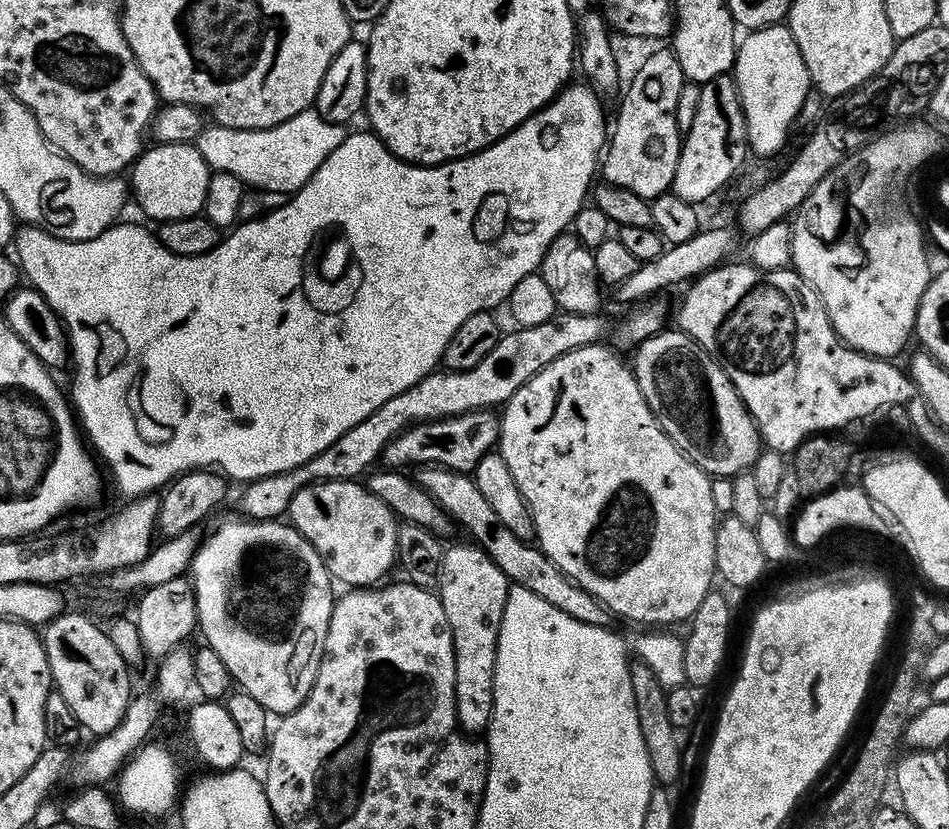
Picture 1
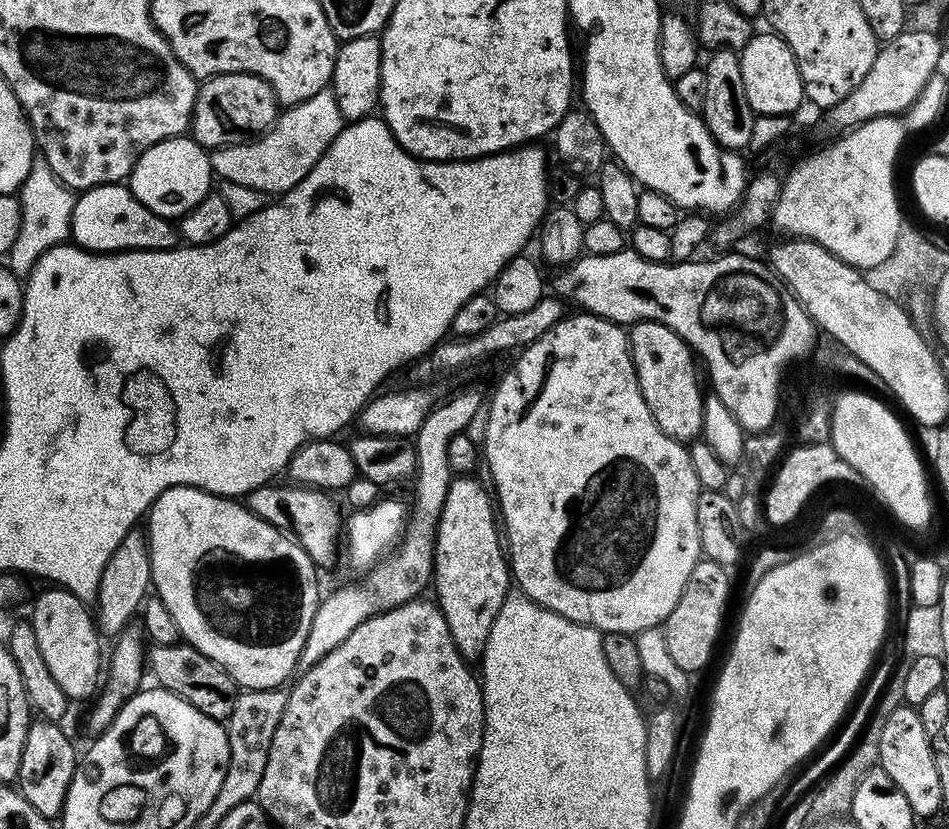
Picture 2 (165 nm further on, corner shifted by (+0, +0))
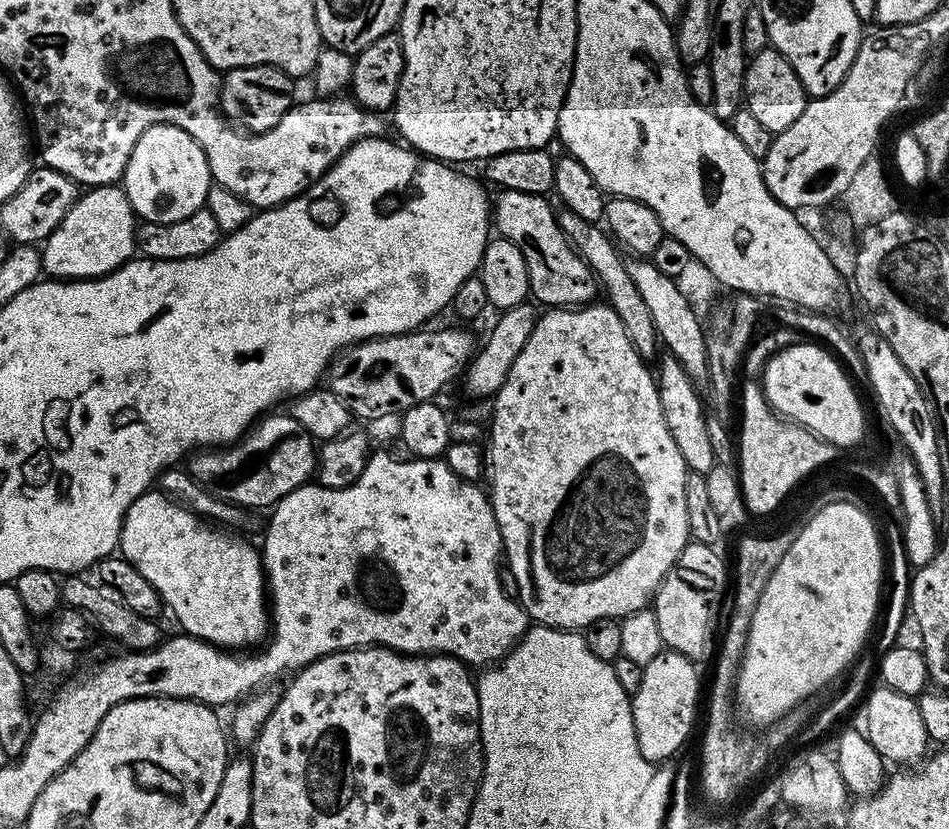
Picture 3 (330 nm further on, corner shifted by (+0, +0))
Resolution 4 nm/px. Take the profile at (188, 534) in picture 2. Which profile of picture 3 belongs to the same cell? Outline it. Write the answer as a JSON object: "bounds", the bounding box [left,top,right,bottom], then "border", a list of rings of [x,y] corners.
{"bounds":[118,491,270,650],"border":[[[163,491],[143,492],[130,510],[126,510],[124,525],[120,528],[118,552],[135,566],[150,586],[158,590],[167,611],[169,608],[176,615],[187,635],[225,650],[251,649],[269,635],[270,604],[266,599],[266,573],[261,553],[257,549],[255,552],[246,541],[235,540],[232,534],[195,516]]]}

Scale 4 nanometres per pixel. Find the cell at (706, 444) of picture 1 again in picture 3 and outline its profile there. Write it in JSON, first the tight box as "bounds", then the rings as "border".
{"bounds":[557,209,658,362],"border":[[[568,209],[558,214],[557,220],[560,229],[571,240],[572,247],[592,269],[592,275],[602,287],[603,295],[604,292],[608,295],[607,303],[618,314],[618,318],[622,318],[622,326],[626,326],[626,338],[630,338],[634,350],[638,350],[638,354],[645,362],[655,361],[658,356],[658,351],[656,352],[658,337],[654,322],[650,318],[650,310],[646,302],[642,302],[642,294],[638,294],[638,286],[634,286],[634,278],[630,278],[630,270],[625,257],[620,257],[621,249],[614,243],[613,237],[600,224],[586,222],[586,218],[578,218],[578,214]]]}

